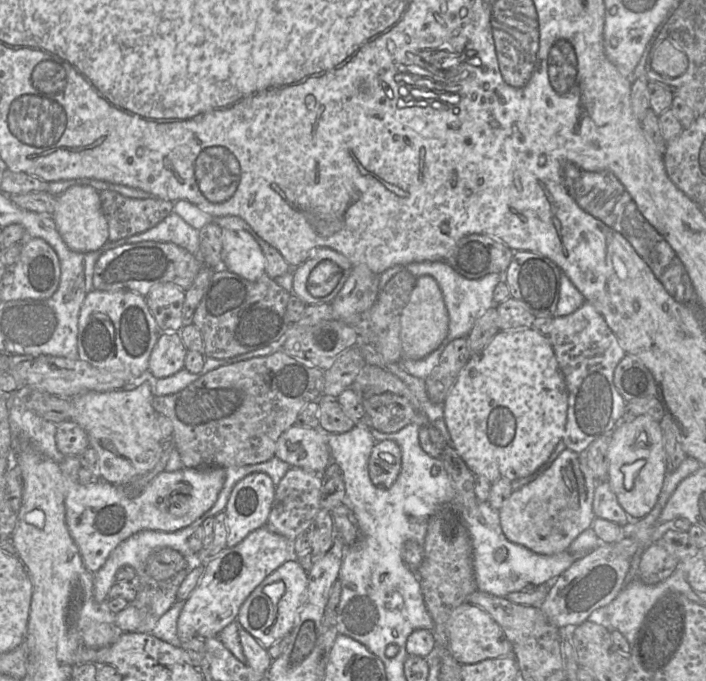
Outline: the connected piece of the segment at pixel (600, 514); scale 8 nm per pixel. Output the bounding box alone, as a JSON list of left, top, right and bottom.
[593,479,629,527]

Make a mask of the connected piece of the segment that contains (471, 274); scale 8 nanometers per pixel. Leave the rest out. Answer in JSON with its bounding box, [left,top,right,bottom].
[445,234,514,279]

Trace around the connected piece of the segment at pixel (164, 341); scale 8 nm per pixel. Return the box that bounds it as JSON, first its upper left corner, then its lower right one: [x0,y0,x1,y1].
[148,332,187,378]

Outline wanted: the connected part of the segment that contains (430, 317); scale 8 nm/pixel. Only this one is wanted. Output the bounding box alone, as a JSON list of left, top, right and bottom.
[400,275,449,360]

